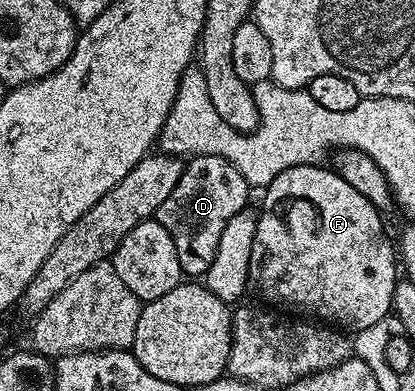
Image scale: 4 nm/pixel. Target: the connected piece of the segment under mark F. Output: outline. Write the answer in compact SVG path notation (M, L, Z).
M308 163L283 169L283 173L264 188L265 200L257 215L249 277L255 291L257 287L258 293L266 299L266 304L309 321L320 321L345 333L356 333L367 329L367 325L375 325L375 321L383 321L383 317L393 311L399 255L394 240L392 243L385 232L382 212L367 201L359 189L343 181L336 170L329 168L328 171L327 168Z

